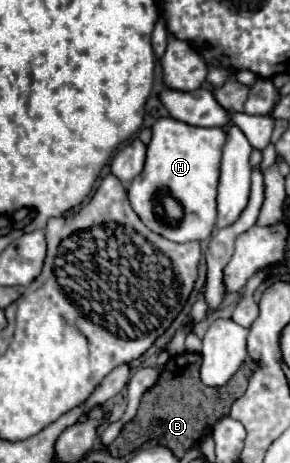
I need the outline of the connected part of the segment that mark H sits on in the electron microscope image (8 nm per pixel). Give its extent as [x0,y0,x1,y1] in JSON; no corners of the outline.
[128,117,226,241]

